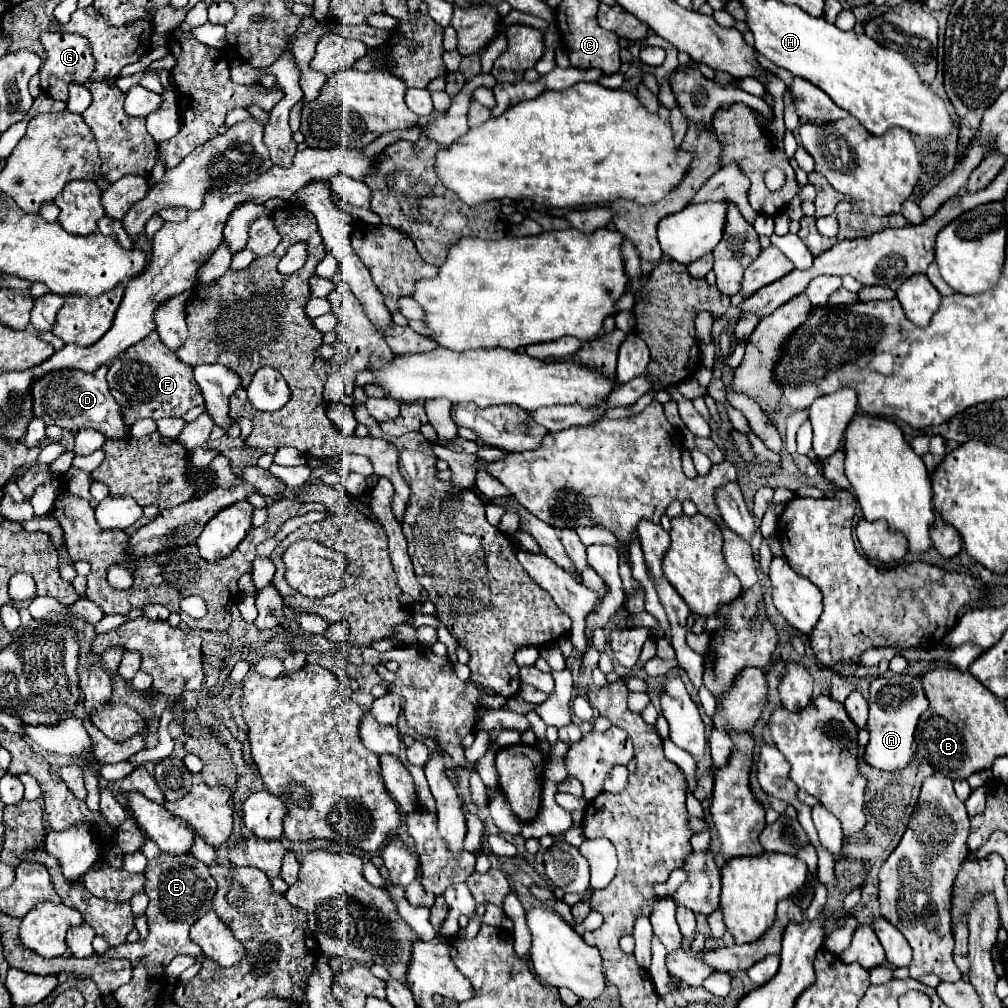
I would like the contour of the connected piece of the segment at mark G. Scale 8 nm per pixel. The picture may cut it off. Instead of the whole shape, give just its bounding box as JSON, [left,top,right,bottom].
[39,33,95,101]

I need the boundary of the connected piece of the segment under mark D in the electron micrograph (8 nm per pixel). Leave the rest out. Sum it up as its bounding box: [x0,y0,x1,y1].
[33,367,131,437]

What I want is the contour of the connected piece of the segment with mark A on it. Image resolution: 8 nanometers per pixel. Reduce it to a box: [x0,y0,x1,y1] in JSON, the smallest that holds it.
[865,673,929,771]

